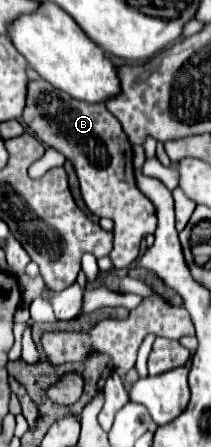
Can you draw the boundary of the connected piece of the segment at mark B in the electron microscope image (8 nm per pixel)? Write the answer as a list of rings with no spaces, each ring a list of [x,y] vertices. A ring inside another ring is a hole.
[[[44,79],[28,81],[22,121],[44,145],[72,161],[88,209],[98,217],[114,221],[114,249],[110,253],[113,268],[127,268],[139,256],[142,237],[156,231],[158,219],[152,201],[136,187],[134,167],[130,163],[130,141],[120,121],[108,113],[104,103],[78,101]]]

